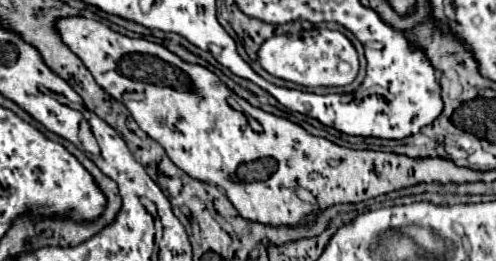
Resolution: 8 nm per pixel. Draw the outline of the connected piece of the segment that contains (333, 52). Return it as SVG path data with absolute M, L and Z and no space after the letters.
M316 27L310 31L302 31L296 37L274 35L272 39L266 39L258 49L258 63L270 75L304 87L348 85L358 75L358 55L350 39L340 31L316 29Z

